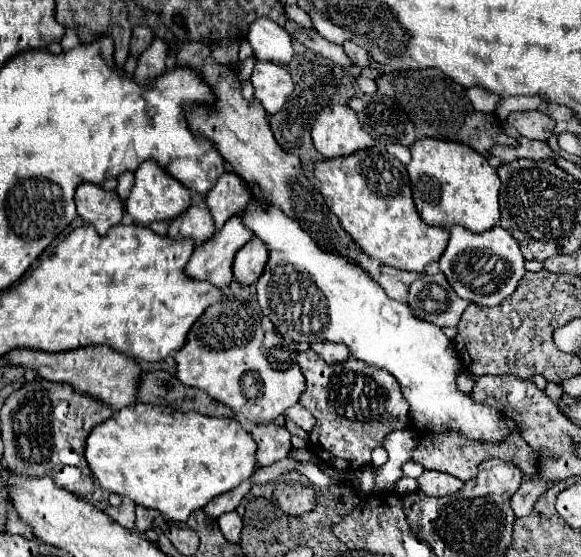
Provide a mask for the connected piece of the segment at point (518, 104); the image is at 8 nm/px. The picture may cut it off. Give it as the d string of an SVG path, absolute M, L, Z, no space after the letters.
M505 97L497 103L495 115L505 121L513 111L527 111L527 109L541 109L545 103L539 97Z

